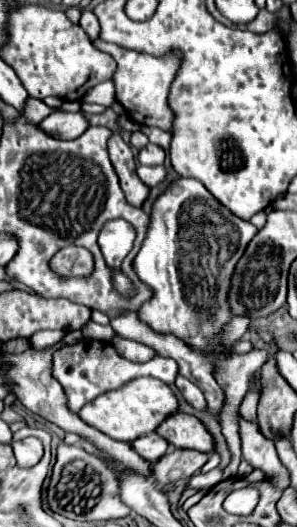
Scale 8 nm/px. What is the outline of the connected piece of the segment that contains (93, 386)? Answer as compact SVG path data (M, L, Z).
M80 339L74 345L64 345L62 349L58 349L54 353L54 365L52 365L52 375L54 379L58 379L58 383L64 387L64 393L68 397L68 405L70 409L74 409L76 413L90 401L94 401L98 395L118 389L122 385L126 385L128 381L136 379L136 377L156 377L168 385L174 383L174 377L178 375L178 365L174 361L170 361L168 357L152 357L146 363L132 363L128 359L124 359L112 343L104 341L104 345L96 339Z

